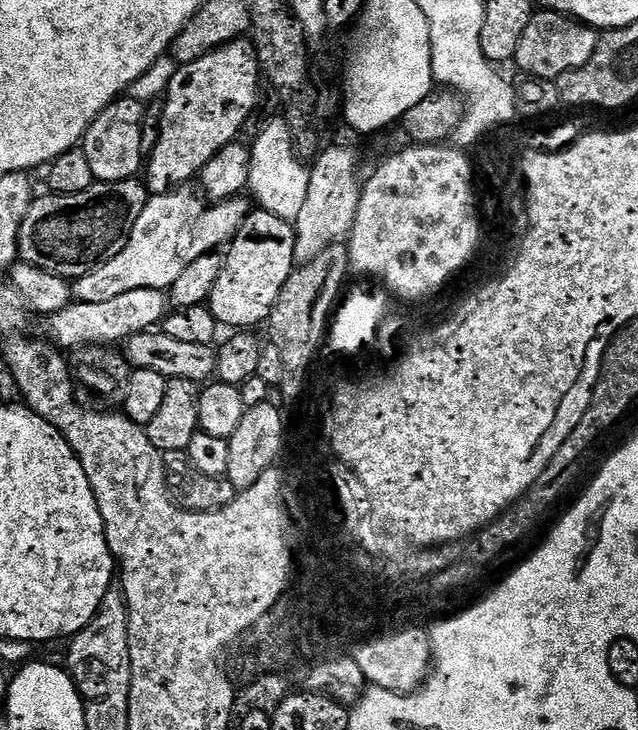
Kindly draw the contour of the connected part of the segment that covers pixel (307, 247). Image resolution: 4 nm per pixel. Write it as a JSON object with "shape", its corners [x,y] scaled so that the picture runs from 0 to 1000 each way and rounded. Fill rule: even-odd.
{"shape":[[[514,203],[497,212],[487,226],[480,277],[461,303],[464,315],[464,362],[484,362],[505,342],[534,333],[550,319],[561,293],[567,240],[558,214],[545,203]]]}

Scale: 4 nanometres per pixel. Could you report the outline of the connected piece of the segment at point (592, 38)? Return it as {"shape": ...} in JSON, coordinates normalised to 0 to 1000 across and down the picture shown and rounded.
{"shape":[[[840,14],[831,25],[831,36],[824,36],[818,47],[818,58],[812,58],[806,88],[823,99],[823,105],[865,112],[884,99],[918,90],[918,85],[931,79],[940,51],[942,45],[936,40],[925,33],[914,33],[911,27],[900,27],[879,16]]]}

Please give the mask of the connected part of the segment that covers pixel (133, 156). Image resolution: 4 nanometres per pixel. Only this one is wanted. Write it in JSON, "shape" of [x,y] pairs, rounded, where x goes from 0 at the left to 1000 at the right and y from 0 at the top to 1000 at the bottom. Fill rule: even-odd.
{"shape":[[[190,134],[166,145],[166,151],[160,151],[154,162],[147,162],[147,167],[132,185],[129,201],[152,249],[158,252],[191,249],[221,240],[223,226],[229,219],[226,153],[229,153],[227,144],[205,134]]]}

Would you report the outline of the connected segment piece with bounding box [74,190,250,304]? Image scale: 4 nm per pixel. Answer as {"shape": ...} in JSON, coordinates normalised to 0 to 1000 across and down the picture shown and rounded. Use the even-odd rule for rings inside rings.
{"shape":[[[271,260],[259,268],[234,273],[223,293],[216,293],[216,304],[210,304],[210,315],[191,348],[118,385],[116,405],[124,415],[168,414],[171,408],[185,408],[185,403],[224,395],[268,396],[273,381],[279,381],[298,359],[362,336],[392,289],[382,271],[324,279],[312,267],[288,262],[295,260]],[[282,334],[295,340],[295,351],[282,351]]]}

